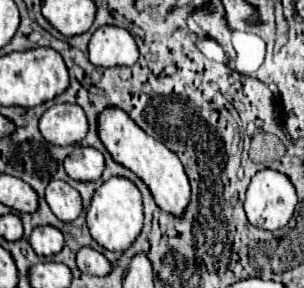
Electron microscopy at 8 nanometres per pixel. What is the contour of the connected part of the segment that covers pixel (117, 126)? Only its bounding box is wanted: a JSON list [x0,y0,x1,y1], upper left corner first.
[97,107,191,215]

